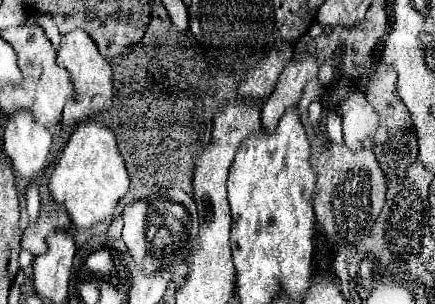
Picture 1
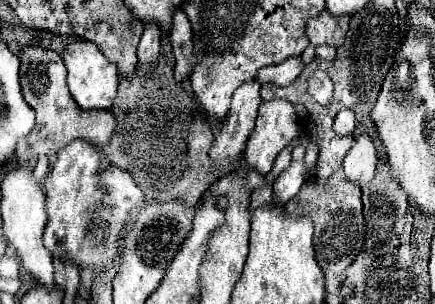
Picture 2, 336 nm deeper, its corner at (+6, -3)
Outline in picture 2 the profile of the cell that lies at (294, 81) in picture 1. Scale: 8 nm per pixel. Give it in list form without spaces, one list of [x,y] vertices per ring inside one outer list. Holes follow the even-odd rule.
[[[288,100],[262,102],[256,126],[246,142],[244,158],[248,166],[256,168],[262,176],[272,170],[276,156],[298,136],[298,116]]]

